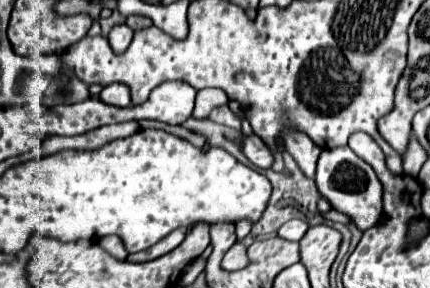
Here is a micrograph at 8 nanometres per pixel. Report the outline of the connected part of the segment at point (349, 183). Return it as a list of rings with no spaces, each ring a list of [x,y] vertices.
[[[349,147],[321,151],[315,183],[319,193],[329,199],[333,209],[347,213],[361,231],[373,227],[383,213],[383,183],[377,179],[377,173],[369,167],[369,163],[359,159],[359,155],[355,155]]]

